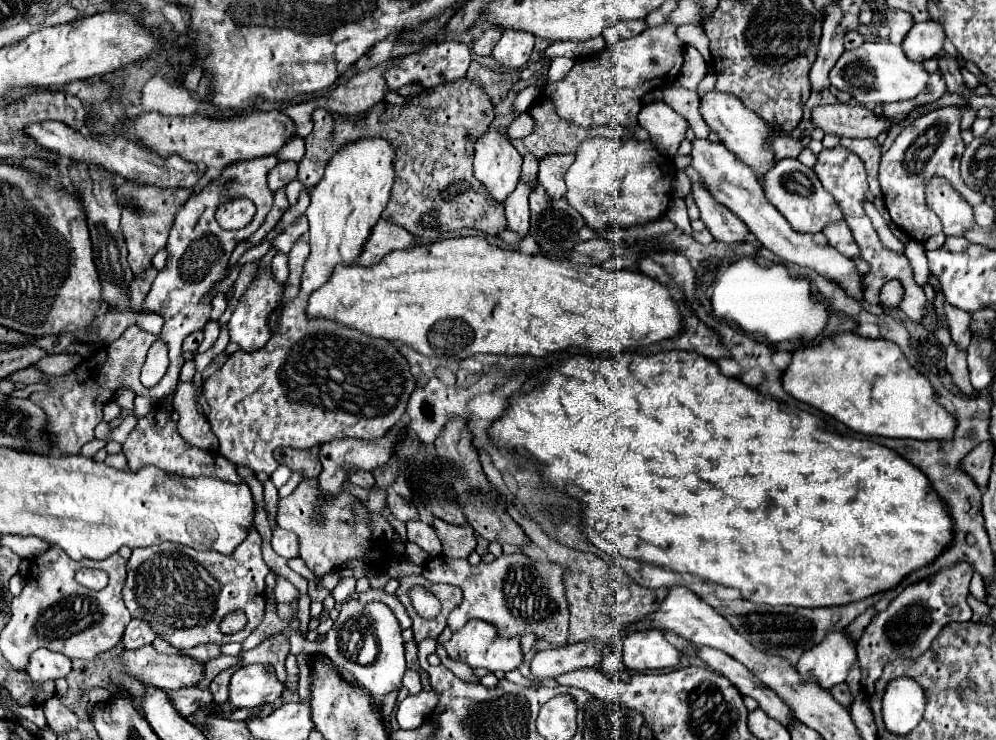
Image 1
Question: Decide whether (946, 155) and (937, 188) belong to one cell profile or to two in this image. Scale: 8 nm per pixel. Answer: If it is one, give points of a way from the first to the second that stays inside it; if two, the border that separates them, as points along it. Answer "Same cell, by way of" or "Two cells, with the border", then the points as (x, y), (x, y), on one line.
Two cells, with the border (938, 216), (930, 209), (926, 201), (926, 183), (933, 176), (937, 175), (946, 178), (946, 181), (949, 181), (960, 191), (961, 196), (964, 197)

